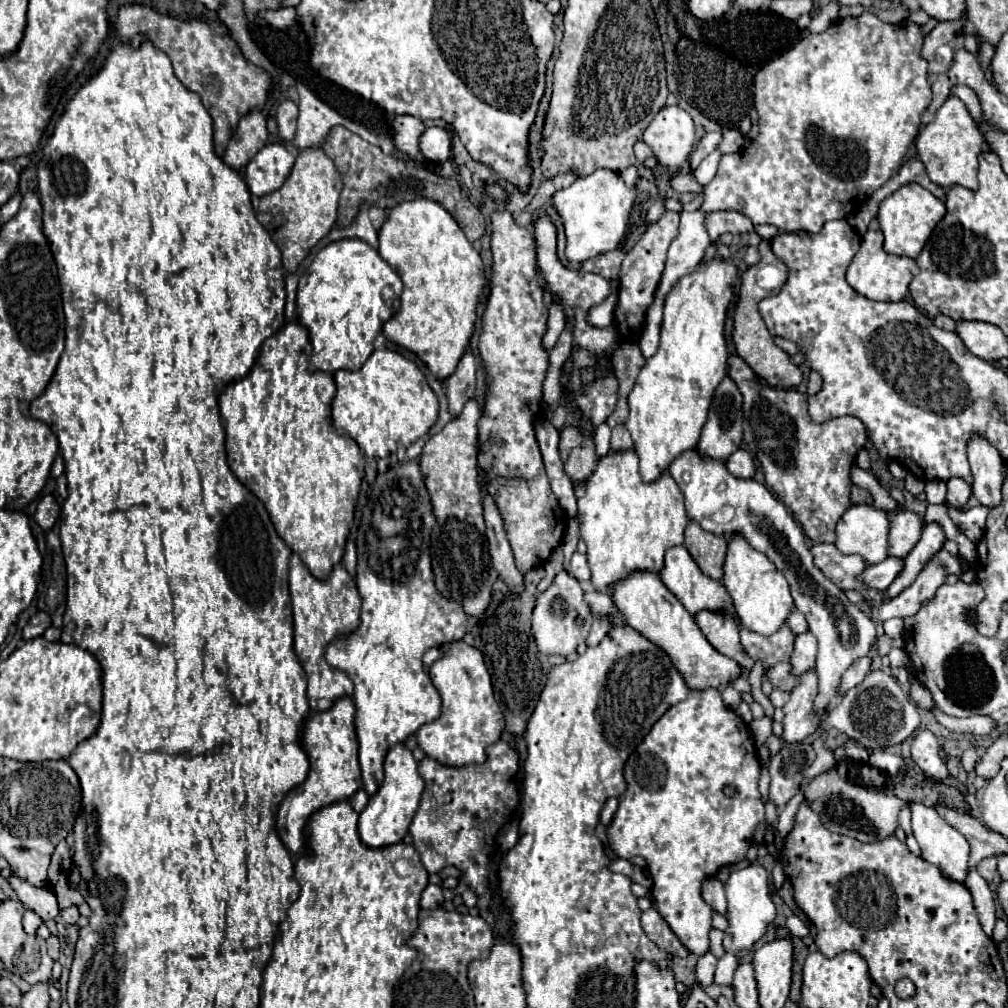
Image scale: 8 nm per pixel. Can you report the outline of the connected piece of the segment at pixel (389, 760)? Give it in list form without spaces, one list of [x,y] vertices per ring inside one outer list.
[[[398,743],[394,745],[384,761],[384,783],[378,789],[378,793],[374,797],[370,797],[366,809],[360,813],[360,821],[358,821],[358,833],[360,833],[360,841],[370,847],[370,849],[380,849],[380,847],[388,847],[394,843],[400,843],[404,839],[404,835],[408,833],[408,827],[412,823],[412,817],[420,805],[420,795],[424,791],[424,781],[418,773],[418,763],[412,757],[412,751],[404,745]]]

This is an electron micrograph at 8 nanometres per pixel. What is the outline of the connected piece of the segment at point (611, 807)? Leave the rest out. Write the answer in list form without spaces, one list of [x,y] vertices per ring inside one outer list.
[[[616,797],[608,799],[608,801],[606,801],[606,805],[604,805],[604,809],[602,809],[602,815],[600,815],[600,823],[608,825],[608,823],[612,821],[612,817],[614,817],[616,809],[618,809],[618,799],[616,799]]]

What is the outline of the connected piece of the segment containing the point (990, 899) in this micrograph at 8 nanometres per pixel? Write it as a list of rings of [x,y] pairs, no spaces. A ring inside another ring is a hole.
[[[972,869],[968,873],[964,885],[968,885],[968,889],[974,897],[974,905],[976,905],[982,929],[986,933],[992,933],[994,923],[996,923],[996,901],[994,901],[994,893],[992,893],[990,885],[986,883],[986,879],[976,869]]]

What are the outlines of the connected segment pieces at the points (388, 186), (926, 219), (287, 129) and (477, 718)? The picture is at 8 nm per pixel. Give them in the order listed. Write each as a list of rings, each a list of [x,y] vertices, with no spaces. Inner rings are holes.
[[[342,125],[332,127],[320,147],[334,161],[336,169],[342,173],[344,189],[342,189],[340,205],[338,205],[338,209],[340,209],[338,219],[336,219],[338,227],[348,227],[356,219],[362,205],[380,207],[386,211],[386,209],[400,205],[402,201],[412,201],[416,197],[424,197],[424,199],[434,199],[436,203],[440,203],[458,221],[458,225],[462,227],[462,231],[466,233],[466,237],[472,243],[484,235],[484,229],[486,229],[484,215],[468,199],[468,195],[462,193],[462,187],[454,177],[436,175],[412,159],[404,161],[404,159],[396,159],[392,155],[386,155],[386,153],[382,153],[380,147],[370,145],[360,135],[350,133]]]
[[[916,183],[902,185],[896,193],[892,193],[888,199],[880,203],[878,223],[884,233],[884,251],[890,255],[906,255],[906,257],[916,259],[924,243],[928,241],[932,229],[944,217],[944,213],[946,213],[944,203],[938,197],[934,197],[928,189]]]
[[[284,101],[278,105],[276,121],[278,121],[278,137],[282,141],[292,141],[296,135],[296,119],[298,119],[298,105],[294,101]]]
[[[464,641],[446,643],[444,657],[430,665],[430,679],[442,697],[442,715],[418,729],[418,747],[448,767],[482,765],[486,761],[486,747],[496,743],[504,731],[504,715],[494,699],[492,679],[482,653]]]

